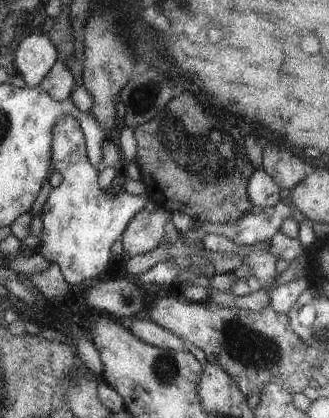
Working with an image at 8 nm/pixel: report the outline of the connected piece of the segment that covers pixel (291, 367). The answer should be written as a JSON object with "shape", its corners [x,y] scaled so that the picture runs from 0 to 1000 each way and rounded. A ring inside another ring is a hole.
{"shape":[[[508,706],[471,713],[471,722],[453,742],[422,744],[413,751],[422,763],[432,756],[477,780],[547,804],[562,818],[599,828],[620,842],[629,868],[657,871],[672,885],[681,885],[742,950],[790,943],[790,933],[812,916],[845,919],[888,945],[915,940],[921,933],[921,928],[897,928],[897,919],[884,919],[884,904],[912,892],[909,878],[927,866],[921,844],[930,828],[884,789],[869,751],[842,751],[815,732],[778,749],[745,746],[714,734],[632,734],[620,725],[578,725]]]}

